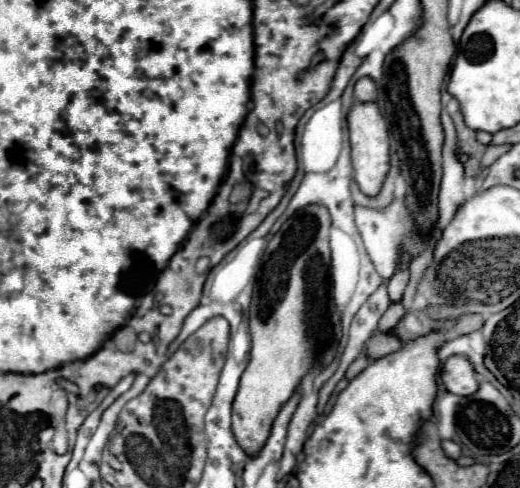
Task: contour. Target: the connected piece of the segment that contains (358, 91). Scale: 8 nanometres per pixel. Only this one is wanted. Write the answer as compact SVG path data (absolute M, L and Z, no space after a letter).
M363 77L355 83L355 99L357 101L375 101L377 99L377 85L371 77Z

